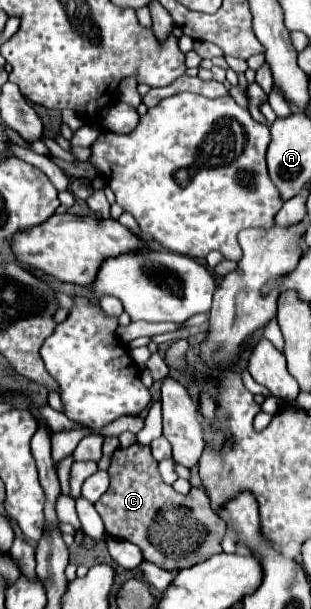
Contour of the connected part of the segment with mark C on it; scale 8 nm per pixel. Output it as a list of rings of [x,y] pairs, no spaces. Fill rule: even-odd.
[[[130,445],[128,449],[116,449],[112,463],[110,463],[110,489],[94,503],[98,515],[106,525],[106,533],[124,541],[130,541],[140,547],[142,557],[166,571],[180,571],[184,567],[192,567],[200,561],[210,559],[216,553],[222,553],[222,537],[226,535],[226,523],[218,519],[218,515],[210,507],[210,499],[206,491],[200,487],[192,487],[188,495],[180,495],[166,485],[156,469],[156,461],[150,455],[150,447],[144,445]]]

